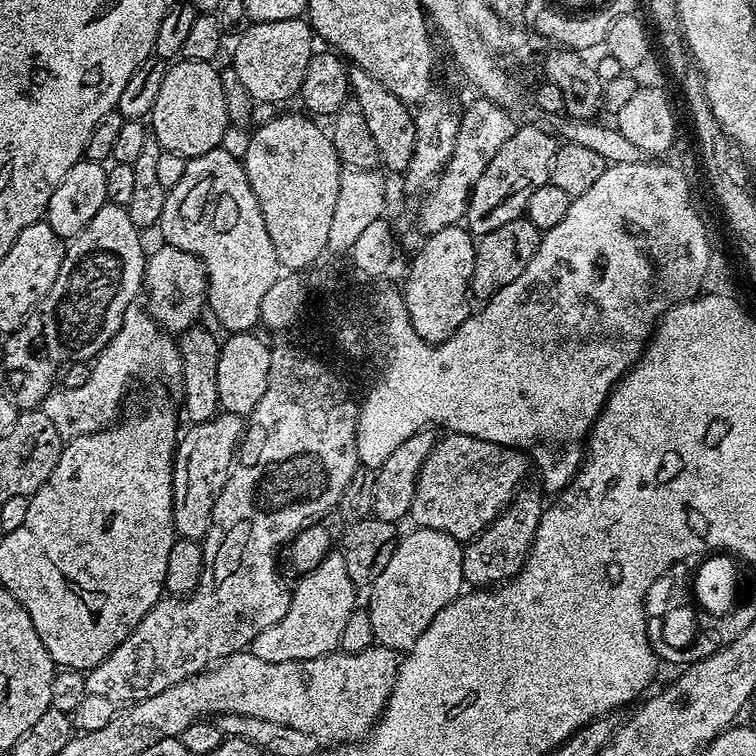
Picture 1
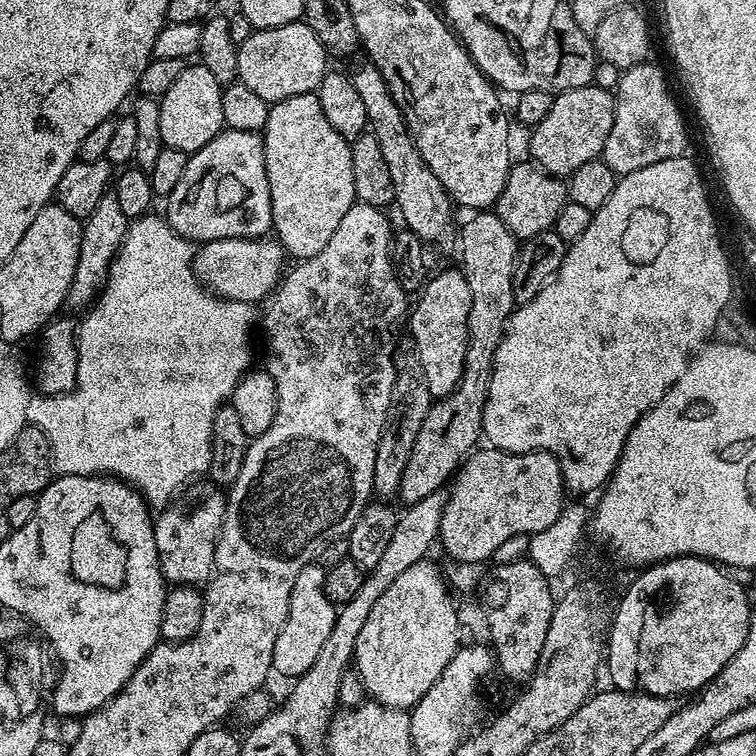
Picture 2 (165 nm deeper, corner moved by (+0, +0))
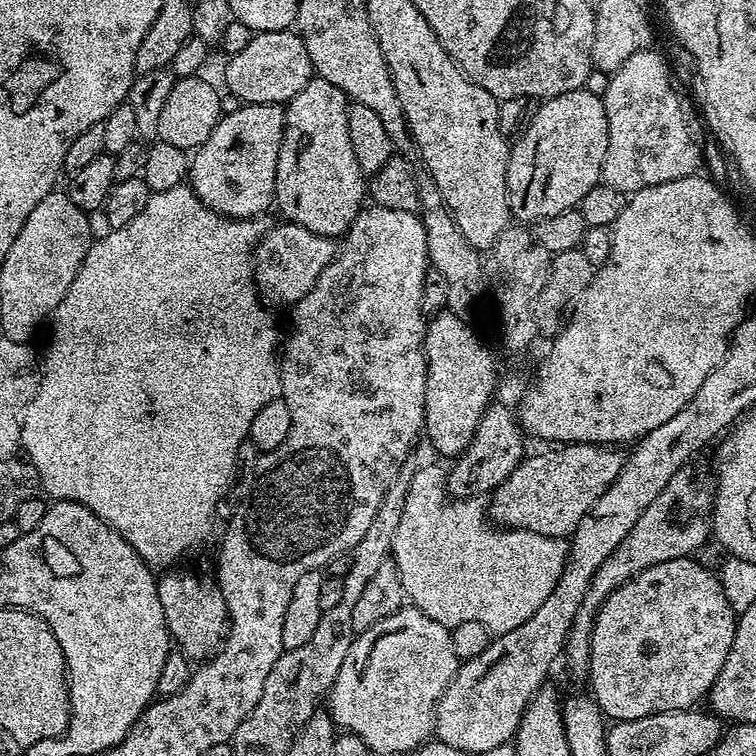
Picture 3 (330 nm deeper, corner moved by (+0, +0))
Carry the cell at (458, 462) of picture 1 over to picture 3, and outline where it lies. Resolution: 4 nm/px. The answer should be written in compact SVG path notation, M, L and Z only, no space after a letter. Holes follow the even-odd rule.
M565 444L557 452L525 455L519 466L487 501L487 515L500 528L517 528L535 534L568 538L582 522L586 510L602 498L604 491L618 478L626 459L619 447L607 444Z

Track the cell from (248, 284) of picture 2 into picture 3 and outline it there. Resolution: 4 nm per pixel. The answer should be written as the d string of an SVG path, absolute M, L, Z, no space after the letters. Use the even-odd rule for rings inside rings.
M279 223L261 235L258 259L254 264L254 279L265 301L273 300L276 304L291 306L310 294L322 270L326 270L326 266L330 266L330 262L336 257L338 244L335 239L306 230L306 226Z

